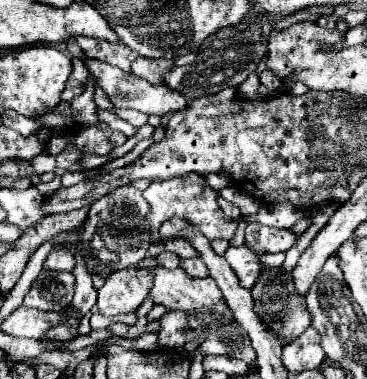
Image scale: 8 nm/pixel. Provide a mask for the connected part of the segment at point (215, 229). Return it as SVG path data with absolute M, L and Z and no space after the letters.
M190 173L190 177L176 177L174 181L152 181L150 187L144 191L144 199L150 203L152 211L148 213L148 221L150 221L150 229L148 229L148 237L152 243L160 243L160 225L178 215L184 217L188 221L188 225L192 225L196 231L200 231L206 239L226 239L230 241L234 237L236 231L236 221L226 217L222 213L222 209L216 203L218 191L210 189L204 177L198 177L194 173Z

